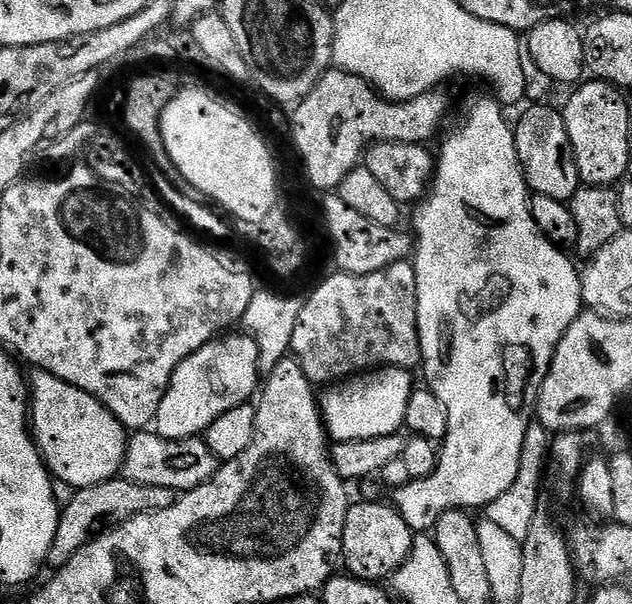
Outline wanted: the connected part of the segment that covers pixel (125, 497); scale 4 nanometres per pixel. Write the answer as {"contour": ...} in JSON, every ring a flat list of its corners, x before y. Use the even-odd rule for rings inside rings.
{"contour":[[120,476,112,478,109,482,76,491,74,499,61,510,55,540,51,540,48,565,50,567,53,565,53,568,67,565,94,538,115,529,116,526,121,526,127,520,140,514,163,512,163,508,171,508,171,504,175,504,178,497,178,491,171,488,135,484]]}

